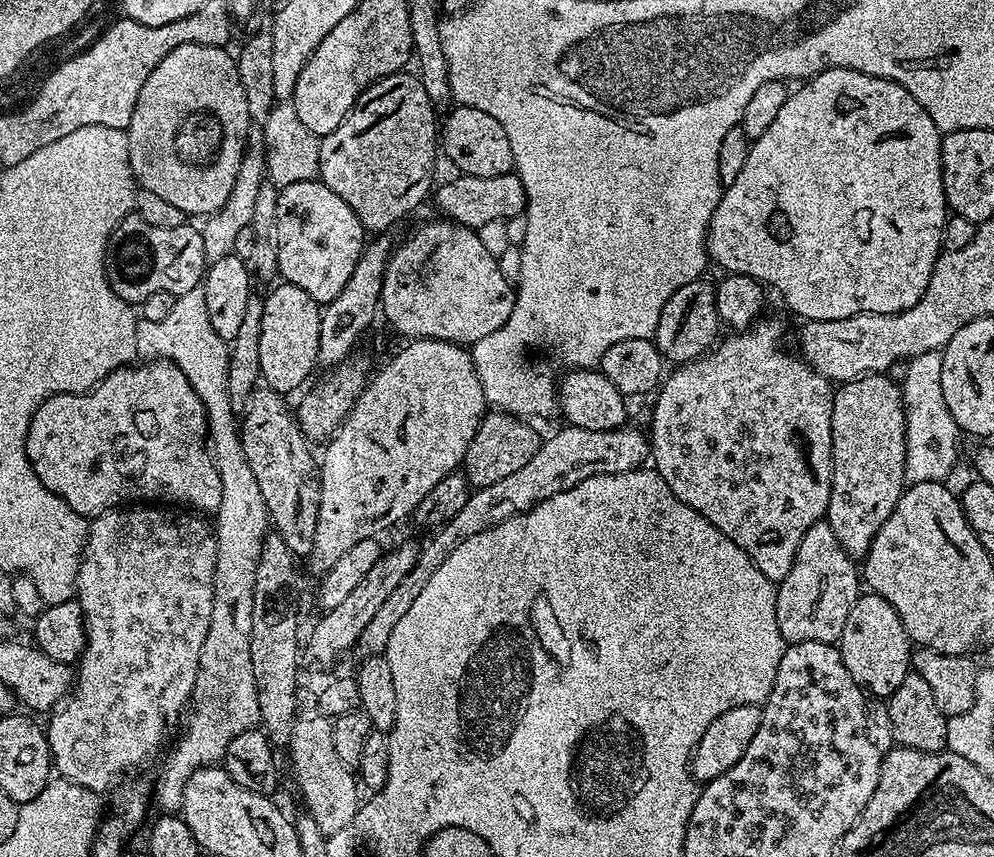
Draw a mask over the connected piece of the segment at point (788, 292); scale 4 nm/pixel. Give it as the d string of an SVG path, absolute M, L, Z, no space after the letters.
M828 68L825 72L820 72L817 76L813 76L801 83L797 90L789 91L786 102L782 102L782 110L778 110L778 114L774 117L774 122L770 122L768 129L762 133L762 138L751 141L748 153L746 154L746 162L742 166L742 170L738 174L738 178L734 178L734 182L730 182L720 194L720 201L714 210L714 214L710 218L710 226L708 227L708 258L713 265L717 264L720 268L725 268L725 273L734 276L749 276L760 281L761 284L772 288L788 303L788 308L792 312L797 312L801 316L801 321L810 320L837 320L838 318L850 318L854 314L899 314L910 310L914 306L914 302L918 302L918 298L922 298L922 294L926 290L926 286L930 282L930 274L936 265L936 259L942 251L942 242L944 238L944 227L950 217L950 209L946 202L946 194L942 186L942 158L940 157L940 141L942 134L938 130L938 126L934 126L934 118L930 118L930 114L926 114L926 110L922 106L918 106L918 102L900 85L893 80L887 80L881 76L871 76L870 74L862 74L858 70L850 70L849 68Z

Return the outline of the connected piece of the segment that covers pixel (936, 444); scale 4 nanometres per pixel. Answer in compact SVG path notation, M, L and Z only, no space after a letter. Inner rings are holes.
M942 351L918 354L907 361L902 395L906 418L905 485L937 482L937 477L945 477L957 467L960 444L956 439L962 436L960 427L954 422L954 414L950 414L950 406L946 406L946 397L942 395Z

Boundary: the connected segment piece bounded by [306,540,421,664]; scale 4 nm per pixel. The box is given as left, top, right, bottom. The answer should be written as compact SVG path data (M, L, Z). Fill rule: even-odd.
M404 540L397 548L385 551L370 566L366 573L366 578L358 582L358 587L341 602L340 605L327 609L323 613L324 617L312 628L312 637L306 640L306 656L316 664L332 664L347 648L357 647L362 630L366 628L370 618L374 618L374 613L382 607L382 602L386 602L386 597L398 587L398 582L410 574L410 570L420 557L421 545L415 544L412 540Z

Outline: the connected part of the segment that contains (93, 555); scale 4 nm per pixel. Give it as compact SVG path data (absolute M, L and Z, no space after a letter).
M121 506L109 508L89 523L88 540L84 543L84 557L80 559L74 593L75 599L80 602L80 610L84 614L84 651L80 653L78 667L74 672L74 694L65 696L52 709L47 717L48 724L46 723L46 735L48 748L52 751L52 762L55 771L63 779L88 788L91 792L103 794L108 787L111 789L117 783L115 780L119 776L124 776L131 768L146 763L163 746L164 739L168 736L168 727L179 718L180 711L182 711L182 716L185 709L189 707L194 682L198 678L202 642L206 642L206 630L210 626L210 606L214 602L216 533L210 527L209 521L207 524L204 520L207 519L196 514L189 514L184 510L169 510L164 506Z

